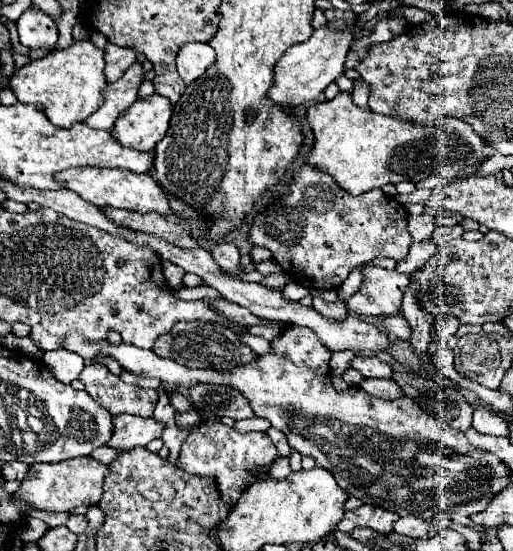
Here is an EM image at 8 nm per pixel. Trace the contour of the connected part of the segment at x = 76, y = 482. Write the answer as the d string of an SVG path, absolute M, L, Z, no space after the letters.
M86 456L72 458L54 464L32 464L28 478L22 482L16 498L30 502L36 508L50 512L70 512L76 506L94 506L100 502L104 474L108 474L108 466Z

